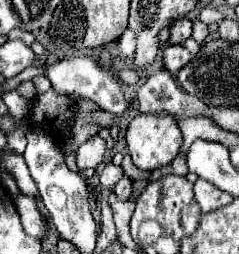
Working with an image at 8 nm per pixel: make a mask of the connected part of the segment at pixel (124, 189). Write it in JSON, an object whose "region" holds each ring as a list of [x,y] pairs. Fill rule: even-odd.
{"region":[[[122,177],[116,185],[114,185],[114,193],[118,199],[128,201],[132,197],[132,181],[128,177]]]}

